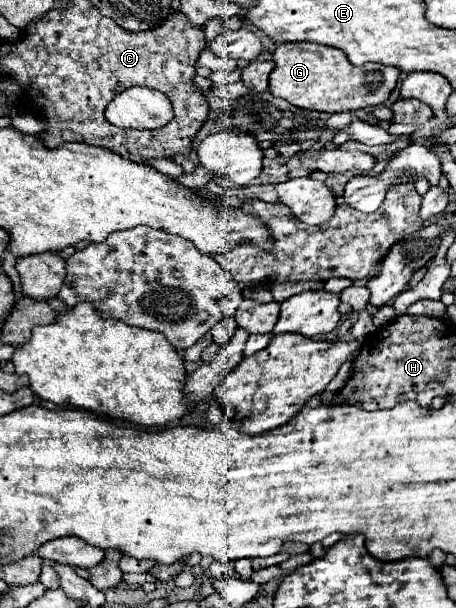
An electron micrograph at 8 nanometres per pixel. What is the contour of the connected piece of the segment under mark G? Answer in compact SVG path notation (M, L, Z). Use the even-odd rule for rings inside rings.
M282 43L274 51L274 63L276 63L276 67L270 73L270 93L274 97L286 99L290 105L296 105L300 109L314 109L314 111L326 111L326 113L358 111L358 109L382 105L394 91L394 87L398 83L398 75L400 75L400 71L396 67L384 67L384 65L378 65L376 69L370 67L370 73L366 73L366 71L354 67L348 61L346 53L342 53L334 47L318 45L318 43Z

